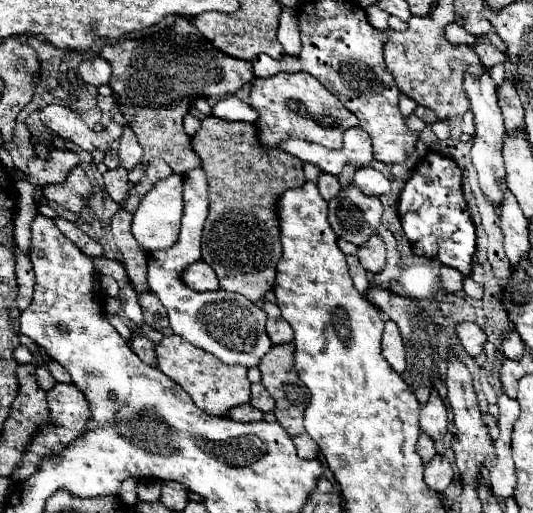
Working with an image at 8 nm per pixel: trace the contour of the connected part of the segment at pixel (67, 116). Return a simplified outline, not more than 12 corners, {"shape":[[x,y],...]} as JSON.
{"shape":[[51,104],[39,112],[47,128],[87,152],[109,152],[107,130],[91,130],[73,110]]}

